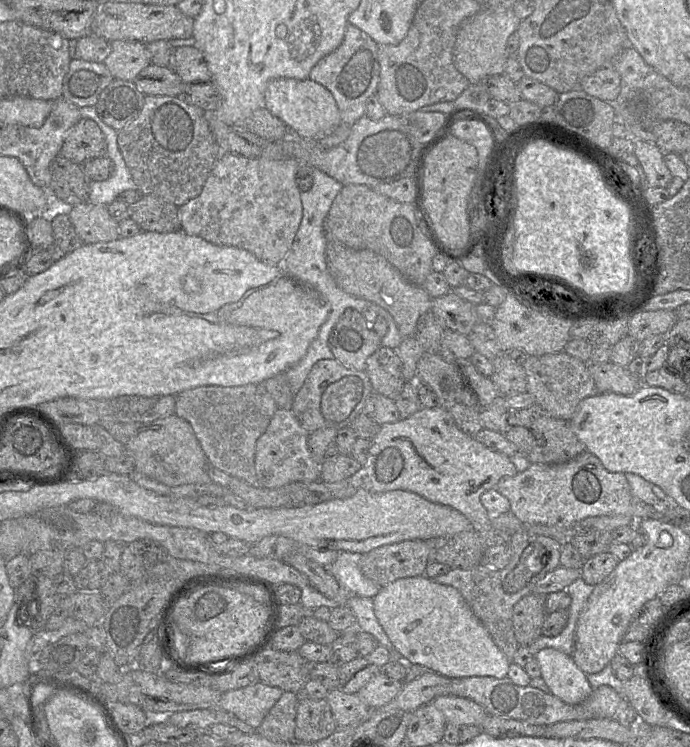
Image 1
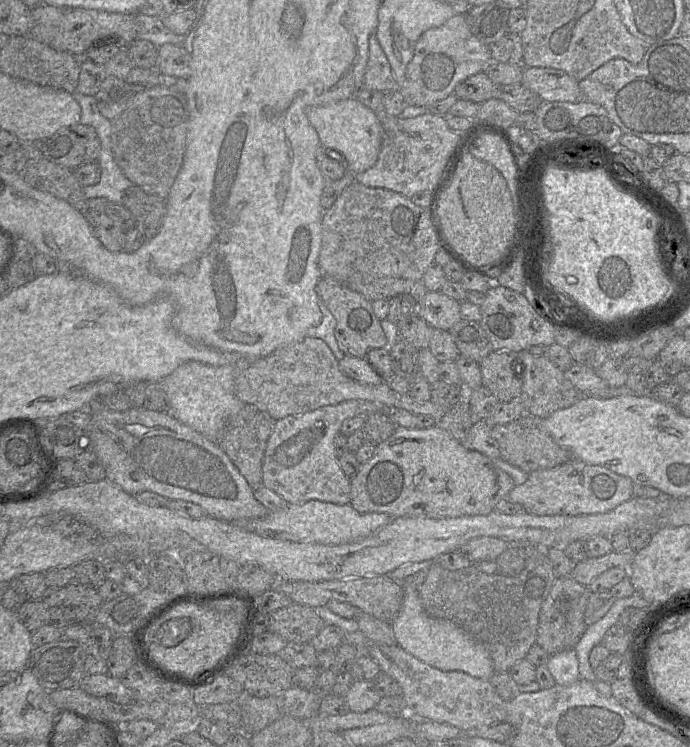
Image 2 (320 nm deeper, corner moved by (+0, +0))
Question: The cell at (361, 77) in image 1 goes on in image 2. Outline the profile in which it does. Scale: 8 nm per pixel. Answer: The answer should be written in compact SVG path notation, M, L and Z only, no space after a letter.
M375 33L369 37L368 60L362 88L381 92L397 90L391 66Z

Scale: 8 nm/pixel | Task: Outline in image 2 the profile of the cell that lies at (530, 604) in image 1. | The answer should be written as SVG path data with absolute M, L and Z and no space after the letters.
M571 576L557 577L540 609L536 644L549 655L574 649L587 629L584 613L590 594L587 586L578 583Z

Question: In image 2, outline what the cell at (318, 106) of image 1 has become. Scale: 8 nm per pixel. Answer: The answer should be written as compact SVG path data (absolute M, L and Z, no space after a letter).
M355 96L327 105L307 107L306 116L316 130L322 148L341 153L341 164L348 172L357 175L376 163L383 141L382 123L380 118Z

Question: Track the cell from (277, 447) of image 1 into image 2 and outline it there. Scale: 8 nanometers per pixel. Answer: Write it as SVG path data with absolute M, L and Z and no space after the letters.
M348 400L276 420L264 453L262 485L277 493L288 504L310 500L349 504L350 478L338 463L335 438L343 422L373 412L388 412L388 408L369 401Z

